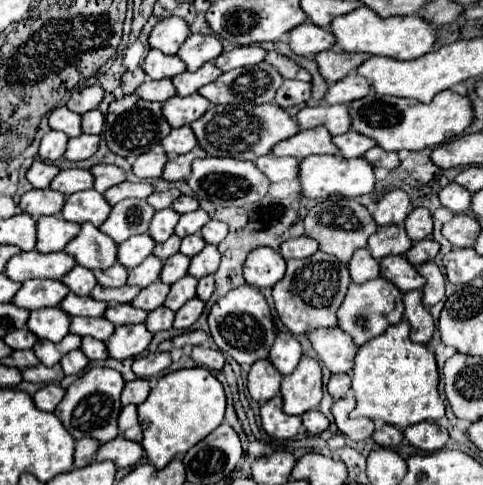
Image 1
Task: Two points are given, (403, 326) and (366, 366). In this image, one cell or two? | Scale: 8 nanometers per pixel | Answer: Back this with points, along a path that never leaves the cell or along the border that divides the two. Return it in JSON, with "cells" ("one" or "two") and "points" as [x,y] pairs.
{"cells":"one","points":[[375,348]]}

